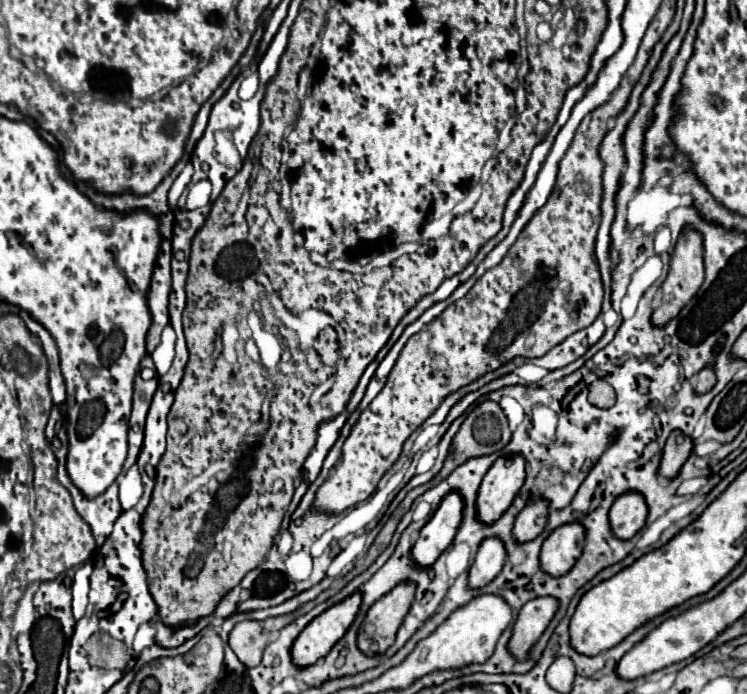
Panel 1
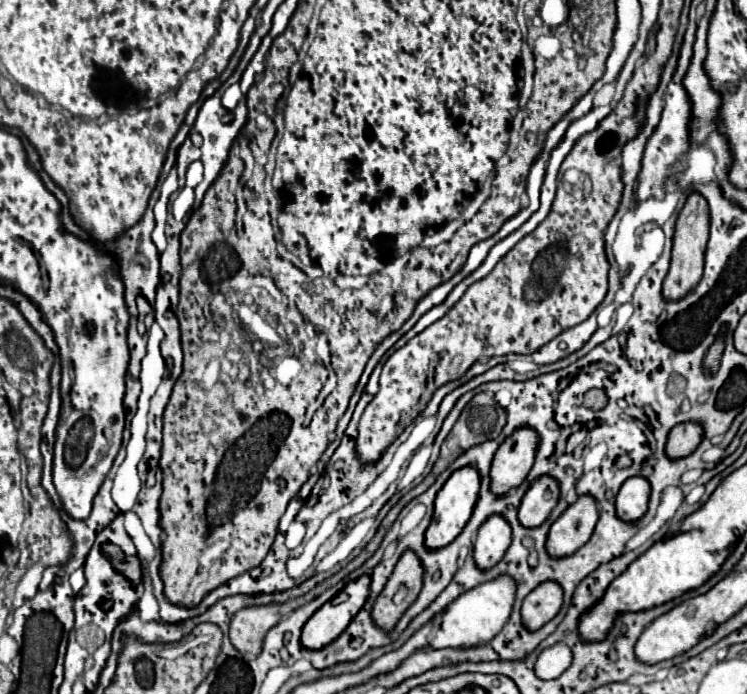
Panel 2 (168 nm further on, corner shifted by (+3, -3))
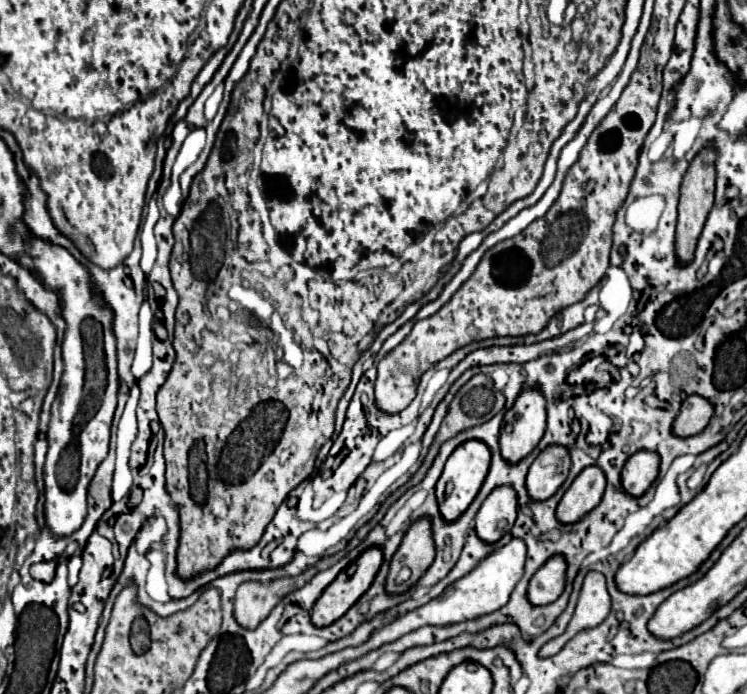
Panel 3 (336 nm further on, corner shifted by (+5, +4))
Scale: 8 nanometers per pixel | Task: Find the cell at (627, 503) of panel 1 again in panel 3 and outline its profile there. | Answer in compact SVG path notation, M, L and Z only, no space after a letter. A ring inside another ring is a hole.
M645 450L637 452L627 460L621 472L623 490L629 496L639 498L655 482L657 474L659 474L659 456L655 456L655 452L645 452Z

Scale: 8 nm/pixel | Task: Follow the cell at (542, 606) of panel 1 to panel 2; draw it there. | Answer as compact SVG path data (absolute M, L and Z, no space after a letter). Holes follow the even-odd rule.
M541 583L537 589L533 589L525 599L521 607L523 623L529 631L541 629L547 621L551 621L563 605L563 591L559 583Z

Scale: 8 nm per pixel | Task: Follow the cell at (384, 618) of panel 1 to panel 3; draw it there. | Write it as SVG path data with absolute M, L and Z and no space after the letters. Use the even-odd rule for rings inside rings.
M421 518L411 524L411 528L405 532L399 550L393 554L391 568L387 574L387 584L385 584L387 594L397 596L407 592L411 586L415 586L417 580L433 564L433 558L435 558L435 544L431 538L431 522L429 518ZM403 566L411 570L411 578L403 586L397 586L395 578Z

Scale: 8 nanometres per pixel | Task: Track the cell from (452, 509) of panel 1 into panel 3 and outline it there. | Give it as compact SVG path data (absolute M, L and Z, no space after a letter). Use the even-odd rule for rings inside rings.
M469 440L469 442L461 444L449 456L449 460L445 462L443 474L441 474L441 478L437 480L437 486L435 486L435 494L437 494L437 504L439 504L439 510L441 510L441 516L447 522L455 522L469 508L469 504L477 496L477 492L479 492L479 488L481 488L481 484L483 484L483 480L487 476L489 462L491 462L491 452L479 440Z

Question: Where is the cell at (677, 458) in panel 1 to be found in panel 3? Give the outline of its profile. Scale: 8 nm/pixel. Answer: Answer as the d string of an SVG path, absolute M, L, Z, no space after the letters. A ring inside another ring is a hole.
M693 394L683 402L679 416L673 422L673 434L679 438L695 436L707 428L711 416L713 416L713 404Z

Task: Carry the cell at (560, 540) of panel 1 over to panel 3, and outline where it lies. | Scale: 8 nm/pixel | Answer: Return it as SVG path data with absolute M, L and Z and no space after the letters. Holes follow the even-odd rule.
M585 468L569 486L565 496L557 506L557 520L561 524L575 524L585 514L589 514L603 498L605 492L605 476L599 468Z

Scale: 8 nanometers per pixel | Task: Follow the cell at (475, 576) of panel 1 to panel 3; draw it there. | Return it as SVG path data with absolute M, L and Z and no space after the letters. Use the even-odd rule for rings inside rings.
M499 486L495 488L483 502L483 506L477 512L475 518L475 530L477 536L493 544L497 542L511 526L515 524L517 518L517 496L511 486Z

